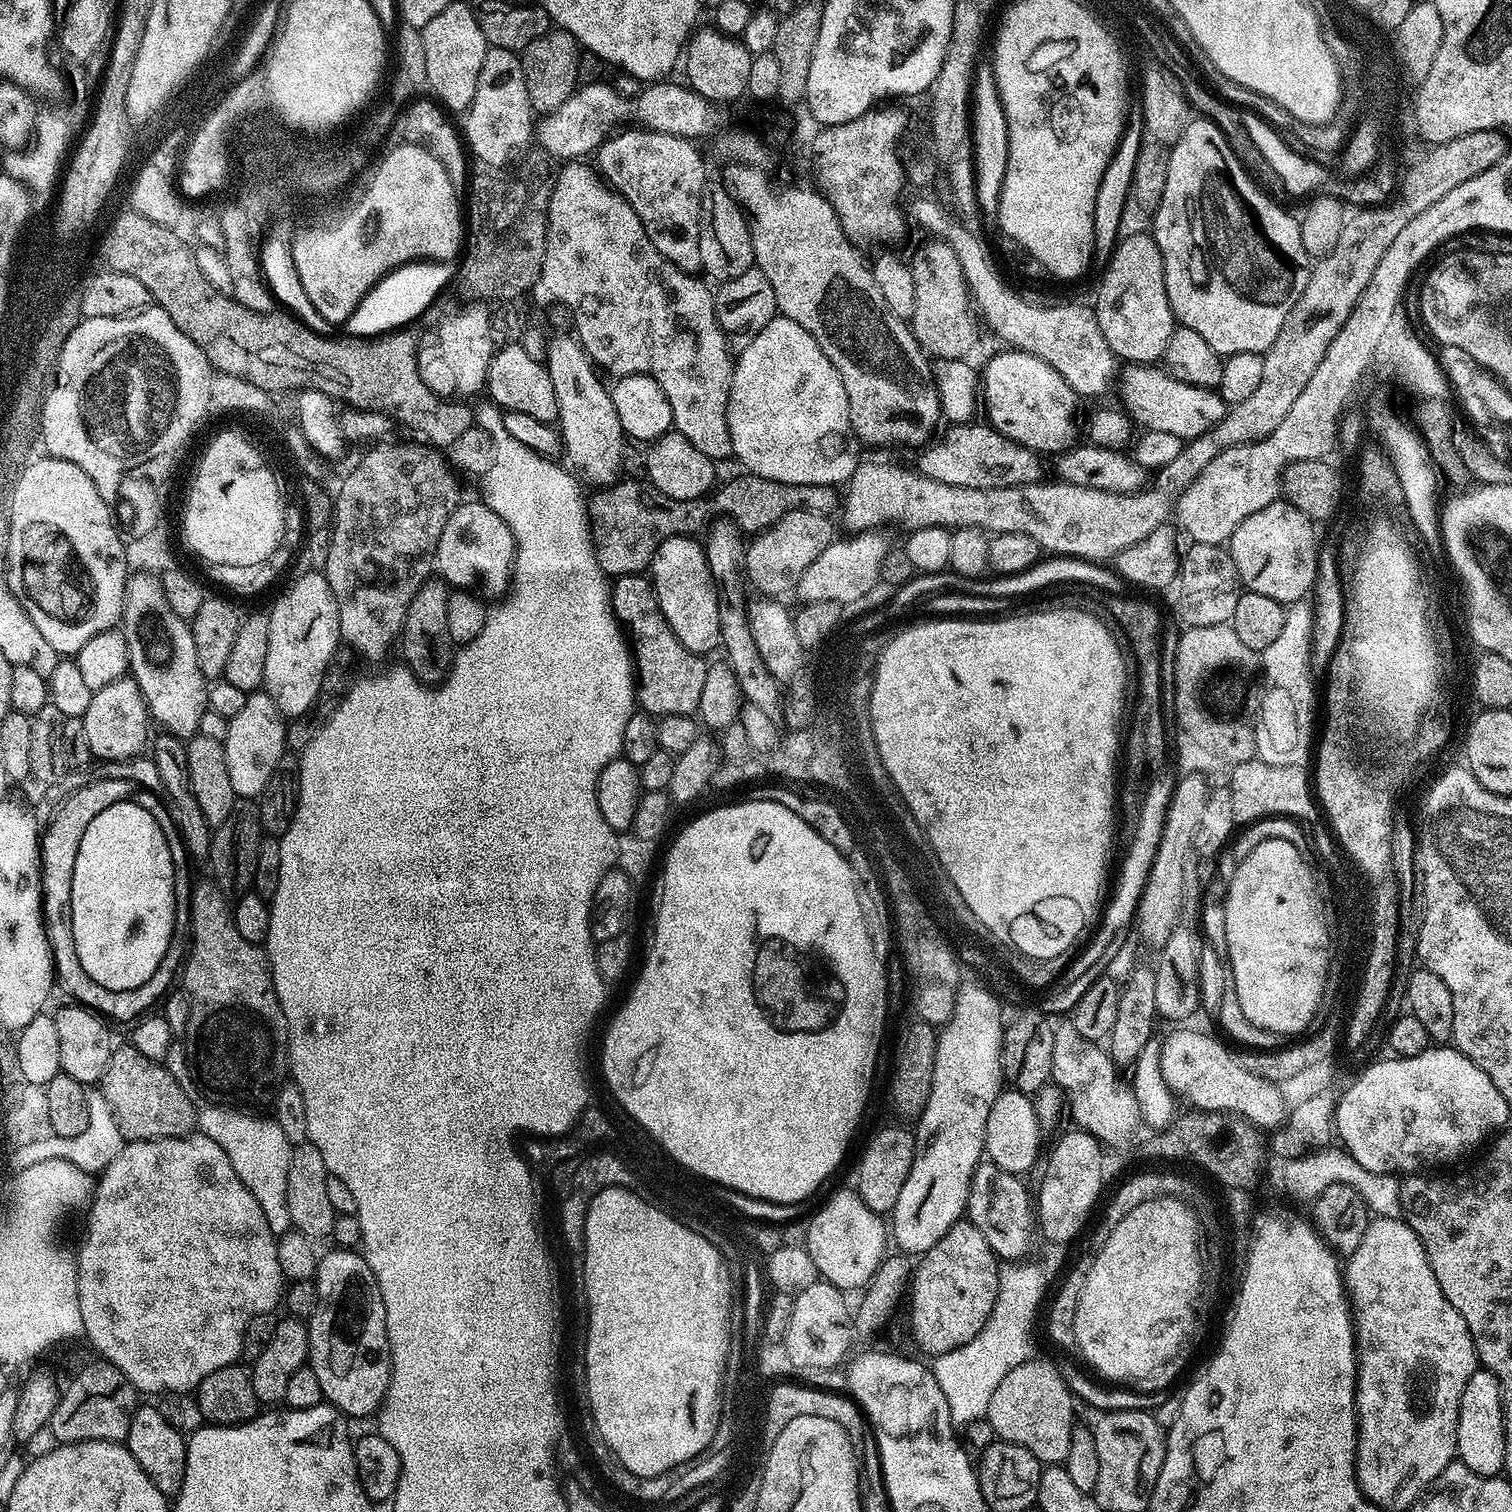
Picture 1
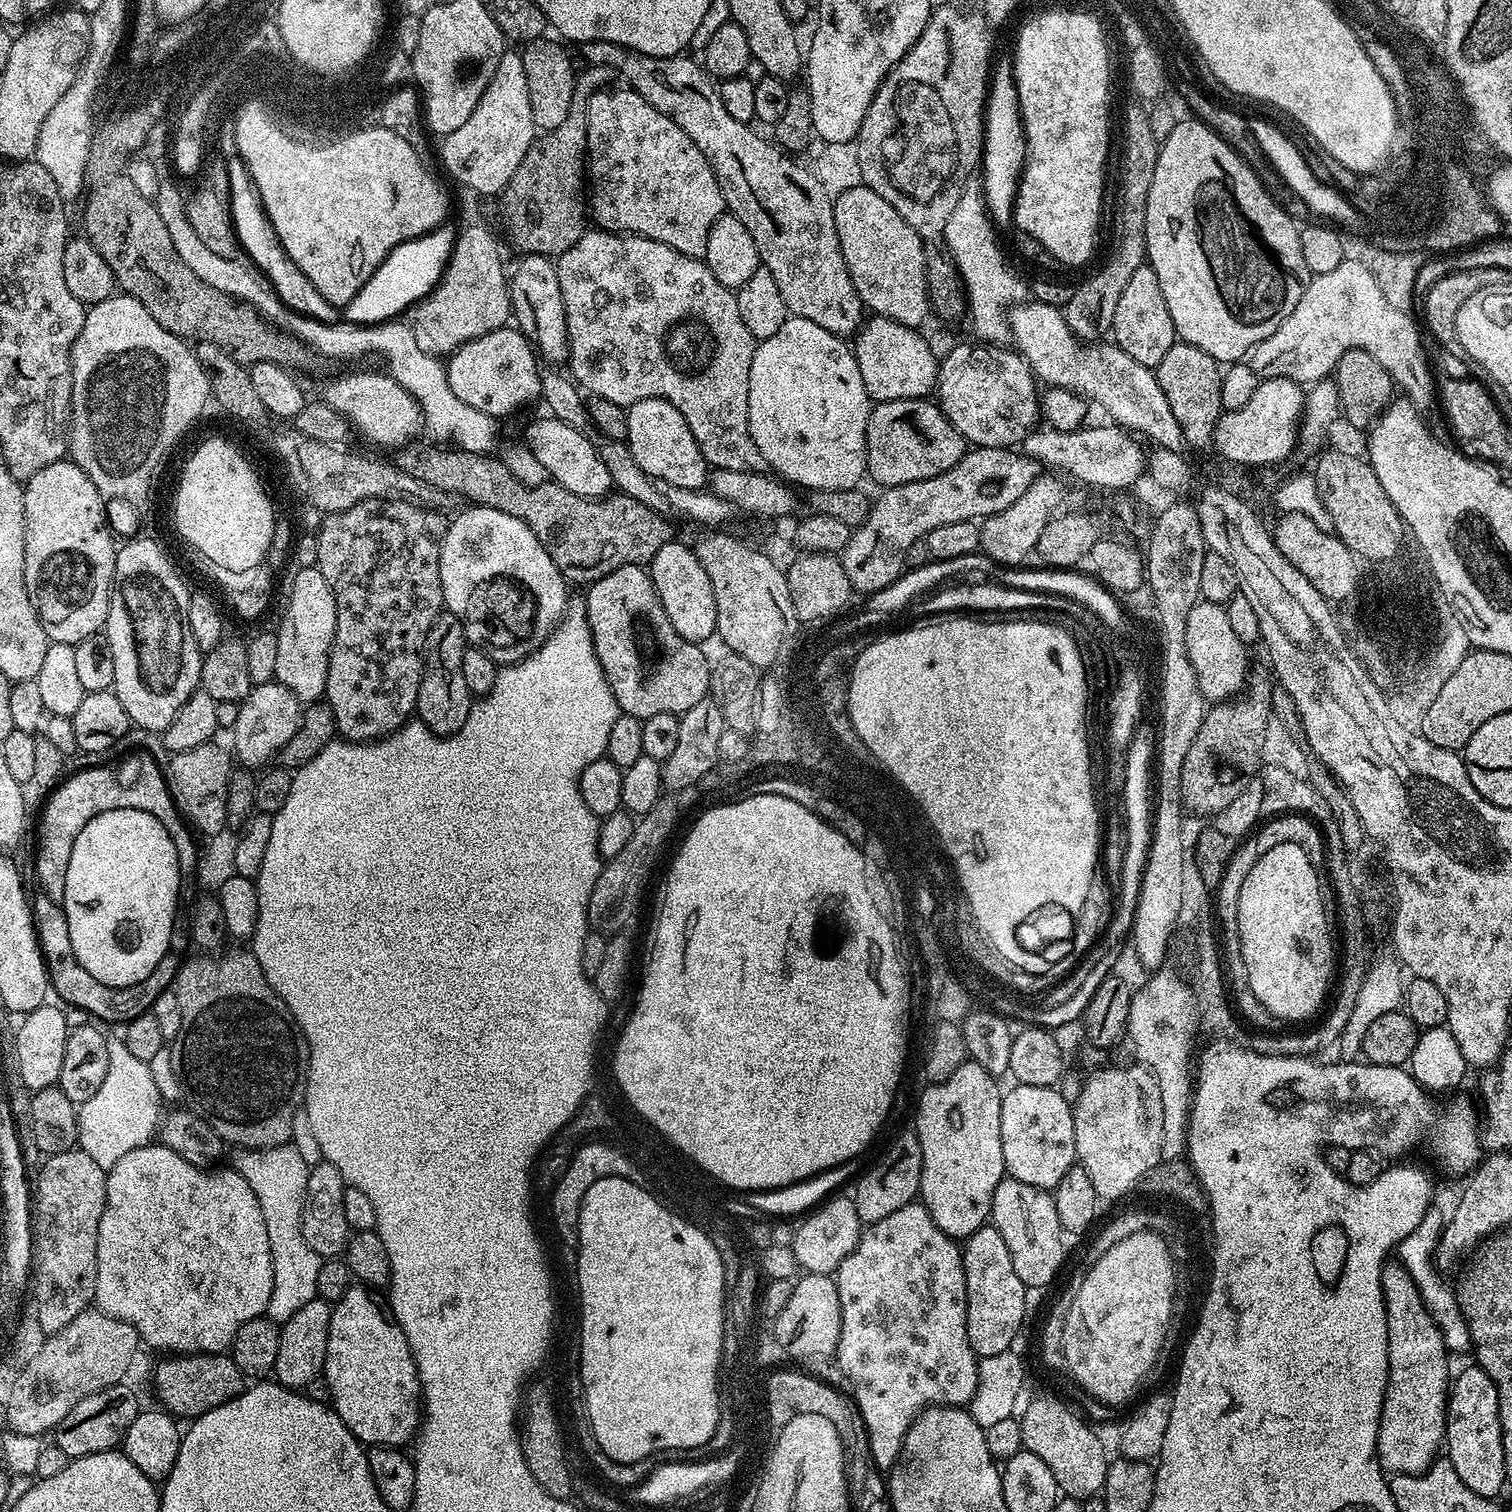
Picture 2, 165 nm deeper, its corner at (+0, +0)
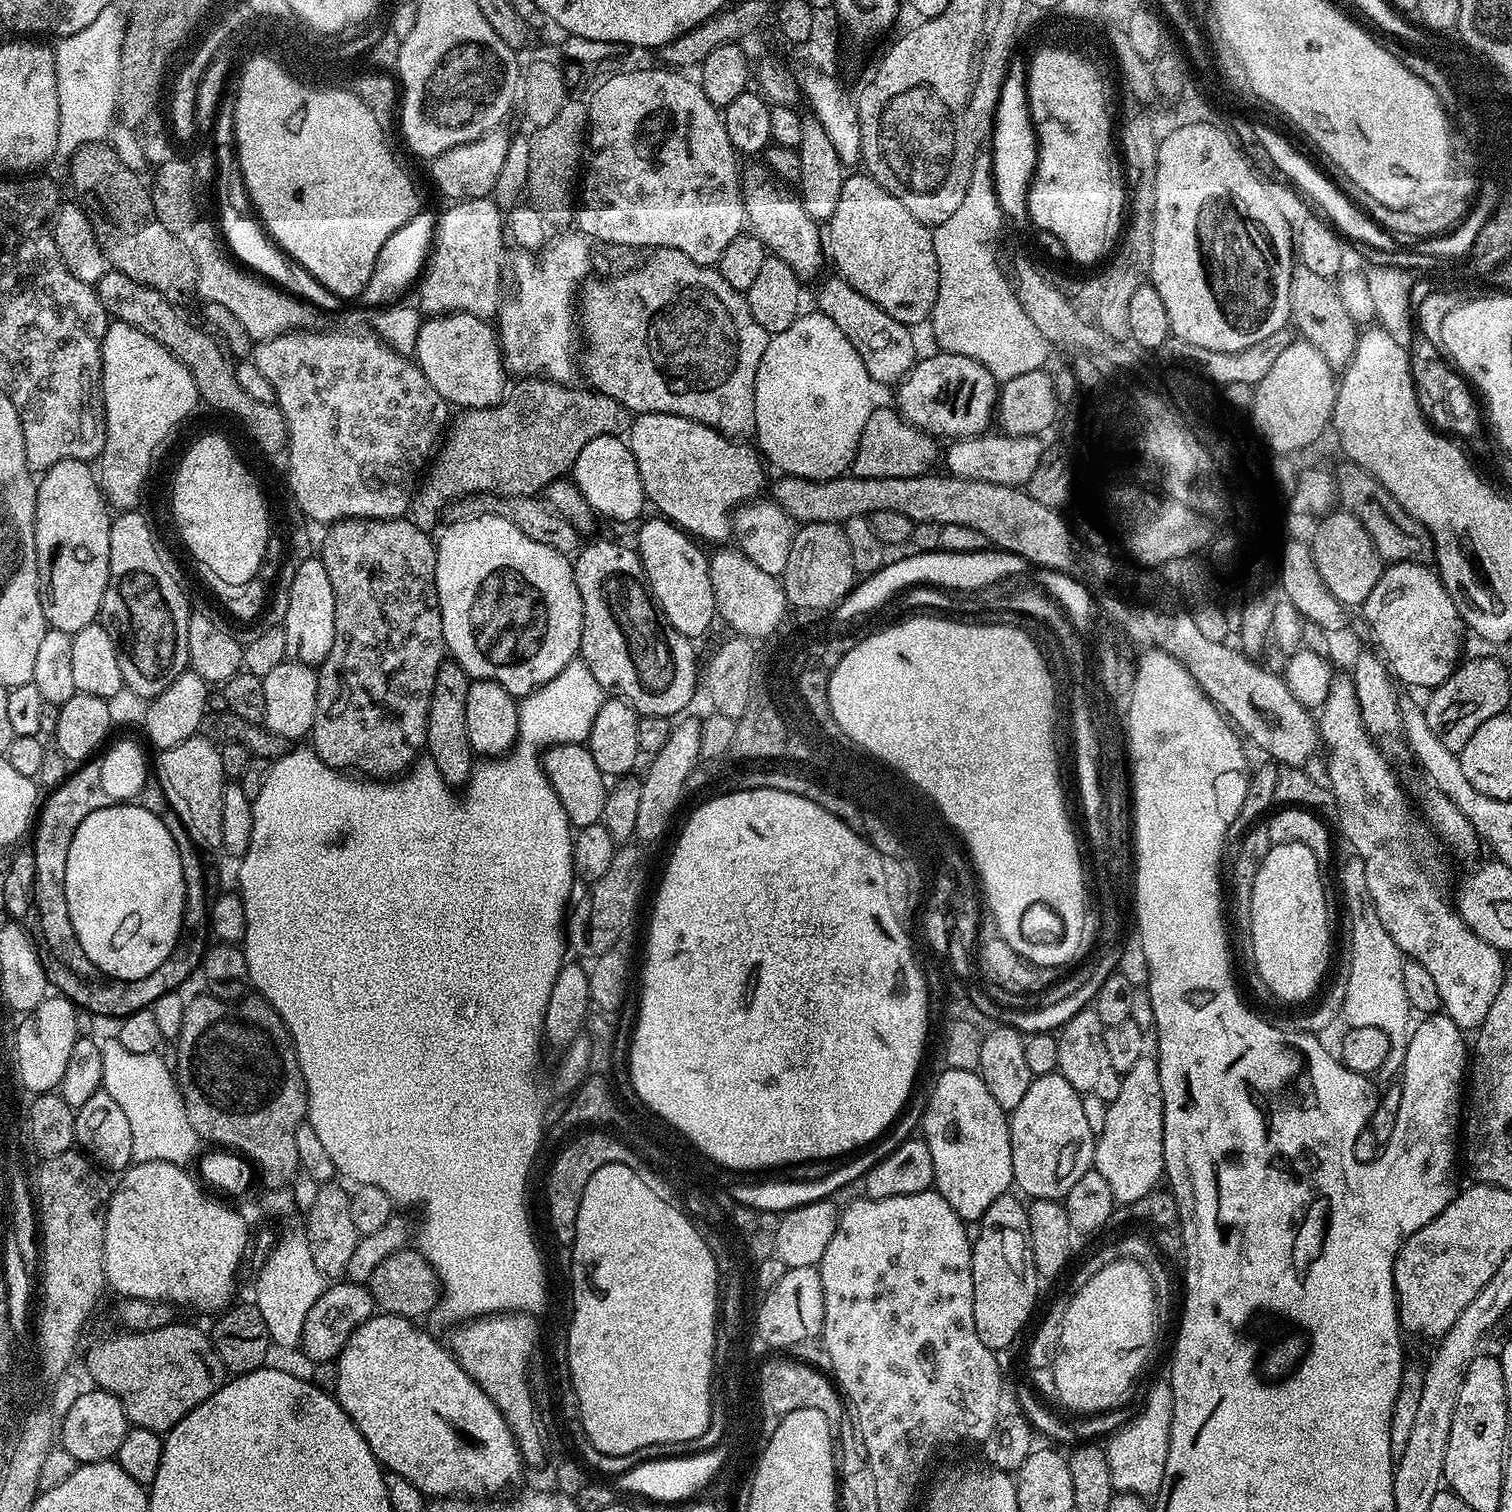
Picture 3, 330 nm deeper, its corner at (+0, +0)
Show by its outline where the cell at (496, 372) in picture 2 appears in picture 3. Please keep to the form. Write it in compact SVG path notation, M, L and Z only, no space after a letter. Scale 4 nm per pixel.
M450 312L442 316L425 319L420 326L420 333L416 339L415 363L419 364L422 374L438 390L438 394L449 405L457 409L489 408L499 404L506 395L506 365L504 354L500 346L500 338L495 327L491 328L488 320L479 320L477 316L465 312Z

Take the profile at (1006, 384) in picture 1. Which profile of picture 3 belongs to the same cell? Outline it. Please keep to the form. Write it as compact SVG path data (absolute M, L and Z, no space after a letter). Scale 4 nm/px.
M936 354L940 356L928 356L917 359L912 371L900 381L895 389L895 407L904 419L911 422L915 428L921 428L933 437L952 436L948 438L967 438L978 436L989 431L988 423L993 423L994 413L998 407L998 382L986 370L986 366L979 364L977 360L971 360L965 356L953 356L951 354Z

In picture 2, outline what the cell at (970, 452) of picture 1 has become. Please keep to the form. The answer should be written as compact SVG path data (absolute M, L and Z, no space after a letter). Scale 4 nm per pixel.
M931 399L881 400L868 413L864 449L868 455L867 475L873 476L880 486L893 488L950 470L964 456L966 441L944 417L939 403Z

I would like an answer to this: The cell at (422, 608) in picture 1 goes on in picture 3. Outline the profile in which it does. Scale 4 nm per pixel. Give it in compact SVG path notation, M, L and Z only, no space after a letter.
M445 662L440 665L436 685L430 698L426 752L450 786L467 785L468 777L472 775L474 767L474 756L468 746L466 730L466 690L469 683L470 677L465 674L460 664Z

